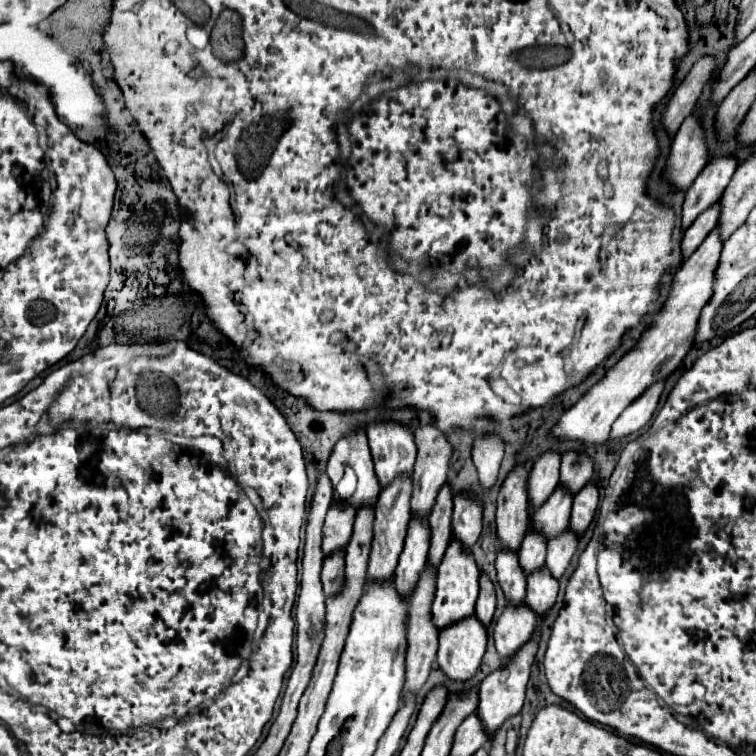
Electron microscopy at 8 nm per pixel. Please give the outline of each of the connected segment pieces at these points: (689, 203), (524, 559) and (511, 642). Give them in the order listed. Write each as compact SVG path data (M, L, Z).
M734 154L714 156L706 168L698 174L694 184L686 192L686 200L682 206L682 226L688 228L700 212L710 208L716 200L720 200L720 194L728 186L734 170L738 166L738 158Z
M532 530L526 532L526 538L518 550L518 562L522 572L528 576L544 566L546 558L546 540L544 534L534 534Z
M506 606L504 614L498 618L494 626L494 640L498 654L508 660L514 656L526 642L532 640L532 634L538 626L538 616L532 610L522 606Z

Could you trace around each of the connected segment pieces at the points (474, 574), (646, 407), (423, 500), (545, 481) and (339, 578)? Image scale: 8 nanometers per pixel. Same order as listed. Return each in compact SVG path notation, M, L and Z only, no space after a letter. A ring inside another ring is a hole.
M452 540L436 576L438 586L436 586L436 598L432 604L432 622L438 632L474 614L474 604L478 598L478 578L480 578L480 572L470 552L460 548L460 542Z
M656 382L652 384L640 398L636 398L620 416L618 420L612 424L612 432L610 438L622 438L622 436L630 436L634 432L638 432L640 428L644 428L648 424L648 420L652 418L658 398L662 394L664 382Z
M424 426L414 432L414 442L418 446L418 458L414 464L414 490L410 500L412 516L428 518L440 488L446 484L448 460L452 446L446 436L434 426Z
M554 452L540 456L528 476L528 500L532 510L538 510L548 500L552 490L556 490L558 476L560 476L560 456Z
M344 552L326 558L322 566L322 586L326 596L336 596L344 586Z

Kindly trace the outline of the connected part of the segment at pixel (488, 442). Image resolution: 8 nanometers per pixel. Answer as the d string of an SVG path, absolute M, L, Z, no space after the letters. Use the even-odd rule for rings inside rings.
M488 434L482 440L476 440L474 450L472 450L472 458L474 458L474 464L478 468L480 484L482 484L484 492L488 492L494 486L502 456L504 456L502 438L498 438L494 434Z

